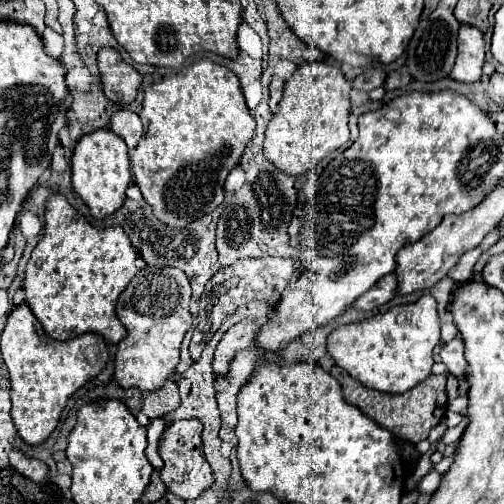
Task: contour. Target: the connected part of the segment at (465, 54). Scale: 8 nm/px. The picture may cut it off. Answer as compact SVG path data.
M461 26L457 44L459 44L459 54L451 70L451 78L465 84L477 82L481 78L481 66L485 62L485 42L481 30L471 26Z

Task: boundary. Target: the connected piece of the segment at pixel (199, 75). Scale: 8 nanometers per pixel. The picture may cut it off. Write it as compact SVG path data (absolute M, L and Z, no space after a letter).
M203 58L175 76L147 86L139 116L145 134L131 154L131 172L153 214L167 226L183 228L223 204L225 178L239 164L249 140L255 136L255 120L245 104L239 78L229 68Z

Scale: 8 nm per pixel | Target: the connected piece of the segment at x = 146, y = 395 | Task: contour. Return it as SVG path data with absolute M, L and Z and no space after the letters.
M167 380L163 388L155 390L155 392L143 392L143 408L141 412L149 418L163 418L167 412L177 410L179 406L179 392L177 392L177 384L175 380Z

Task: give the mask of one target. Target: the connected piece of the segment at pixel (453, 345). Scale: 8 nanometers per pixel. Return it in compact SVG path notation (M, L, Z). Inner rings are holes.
M455 338L449 344L445 344L439 352L441 362L447 366L449 374L455 378L465 378L469 374L467 370L467 360L463 356L463 340Z

